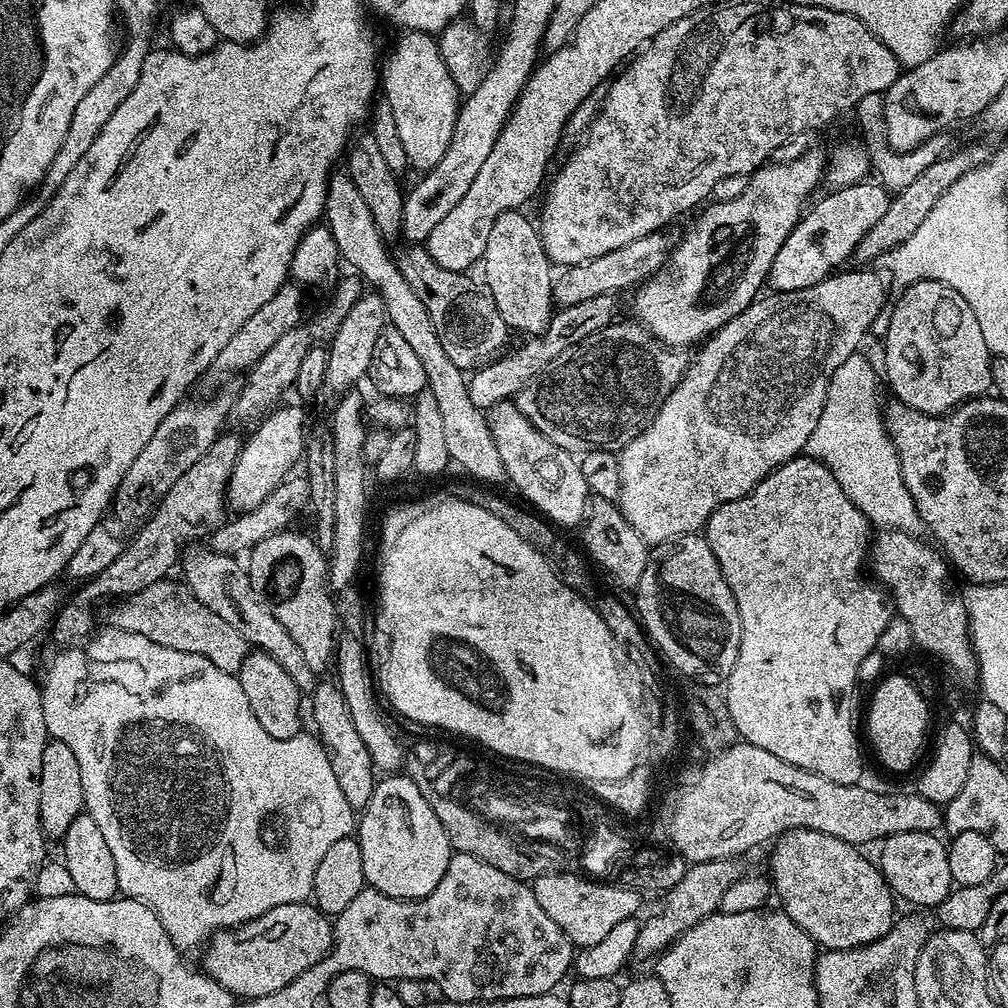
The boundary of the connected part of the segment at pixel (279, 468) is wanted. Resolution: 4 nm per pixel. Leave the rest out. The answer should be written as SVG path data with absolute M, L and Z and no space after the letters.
M280 406L269 411L255 425L256 433L249 440L243 441L238 462L234 462L234 470L228 479L226 504L231 511L233 508L233 513L241 514L254 510L278 485L283 483L293 471L291 468L301 463L306 439L304 412L300 408L284 407Z

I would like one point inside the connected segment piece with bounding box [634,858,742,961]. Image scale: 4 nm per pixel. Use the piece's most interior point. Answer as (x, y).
(700, 893)

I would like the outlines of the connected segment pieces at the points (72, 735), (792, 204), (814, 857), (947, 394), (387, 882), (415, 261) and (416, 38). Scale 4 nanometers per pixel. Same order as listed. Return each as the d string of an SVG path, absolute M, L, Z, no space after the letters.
M117 628L103 631L97 631L79 646L59 649L60 653L49 662L44 672L40 697L49 737L66 742L74 758L78 758L78 770L82 770L84 806L87 815L92 816L102 829L106 846L110 846L119 891L127 899L142 902L154 910L154 914L158 914L158 922L162 922L168 931L172 945L181 950L192 948L195 944L203 945L213 932L245 924L247 920L266 914L266 910L274 910L274 906L305 903L311 897L314 874L318 874L318 862L322 862L326 850L354 832L354 809L343 797L319 739L312 734L301 734L292 740L270 738L270 734L262 730L258 718L254 718L254 710L250 710L250 701L242 691L239 675L218 670L218 666L202 658L202 654L170 650L150 642L150 638L142 638L142 634L130 634Z
M804 152L785 164L776 163L769 162L751 173L746 180L748 185L737 196L720 200L717 204L709 203L699 213L701 216L685 230L684 237L675 241L667 264L635 289L633 296L636 297L632 300L635 319L648 329L649 334L659 338L668 347L684 350L687 344L699 345L726 322L730 322L730 318L742 314L742 310L750 307L753 300L761 295L774 262L774 254L778 254L782 242L786 242L804 215L806 205L813 199L812 191L822 184L826 176L825 153Z
M794 828L777 836L772 848L772 876L770 884L774 896L780 899L779 907L821 949L857 948L882 938L892 929L892 900L894 893L884 881L875 863L863 856L861 849L847 844L830 834L809 828Z
M937 280L907 285L890 316L884 340L884 366L899 403L932 415L945 415L967 400L979 399L992 388L992 355L970 304L953 287Z
M388 774L377 779L370 802L358 816L358 839L367 887L390 898L426 898L442 882L453 854L438 814L434 814L422 790L407 774Z
M412 242L404 247L408 248L402 249L400 253L398 251L395 253L396 265L402 278L406 278L407 284L410 285L410 290L414 290L414 294L418 294L418 299L422 301L422 306L426 306L426 314L430 314L430 322L434 322L438 342L442 342L442 350L446 350L450 362L454 362L454 366L458 366L462 370L475 370L483 368L485 364L492 363L505 351L504 343L510 336L510 329L502 320L498 306L495 305L495 300L485 285L480 282L475 284L470 278L471 275L463 272L442 270L442 266L438 266L430 258L427 247L423 243Z
M404 30L399 35L388 57L382 60L382 96L394 112L409 165L423 174L437 164L442 154L446 154L446 146L450 146L462 93L450 70L446 70L439 43L429 33Z

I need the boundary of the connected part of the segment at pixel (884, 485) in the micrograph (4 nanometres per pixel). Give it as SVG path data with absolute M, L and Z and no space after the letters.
M863 354L853 356L844 367L834 370L826 406L822 406L822 418L818 418L818 426L814 426L814 434L810 434L804 452L825 464L830 474L838 478L838 486L842 486L846 498L862 510L869 525L890 532L916 534L921 531L918 506L914 506L914 498L910 498L910 490L902 478L900 458L888 436L882 404L880 408L876 372Z

